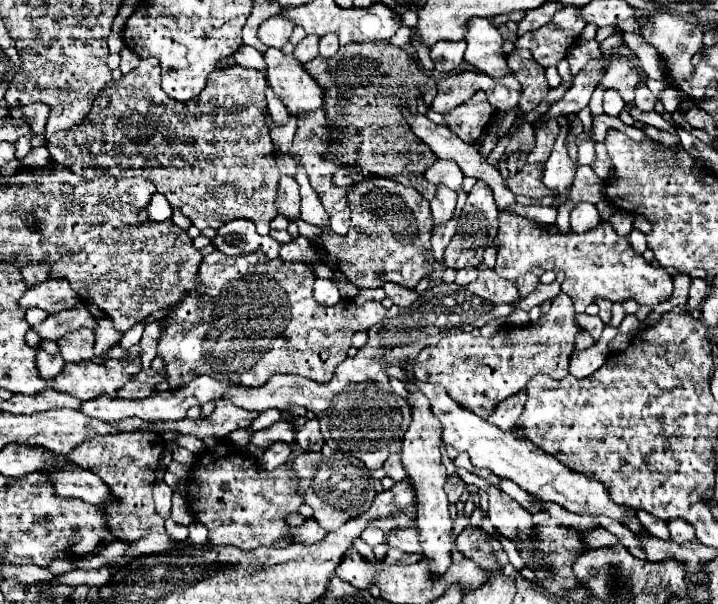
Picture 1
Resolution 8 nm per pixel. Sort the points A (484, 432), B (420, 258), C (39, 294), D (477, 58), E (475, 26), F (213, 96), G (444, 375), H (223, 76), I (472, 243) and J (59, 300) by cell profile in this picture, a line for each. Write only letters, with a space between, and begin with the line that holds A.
A
B
C J
D E
F H
G
I

